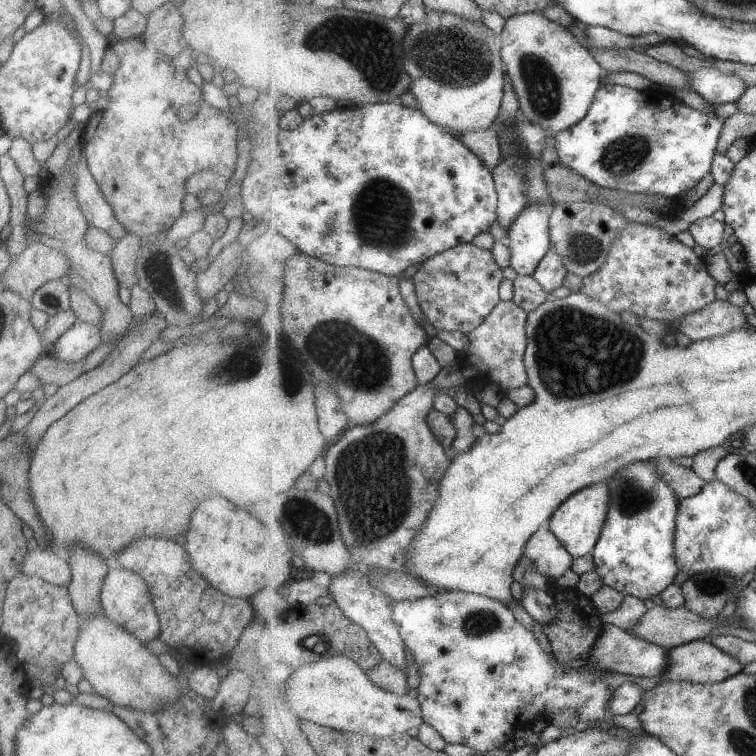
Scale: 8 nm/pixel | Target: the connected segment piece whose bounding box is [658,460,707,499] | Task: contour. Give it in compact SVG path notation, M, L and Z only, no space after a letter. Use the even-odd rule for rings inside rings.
M670 460L659 461L659 476L671 484L671 488L678 492L680 499L686 499L699 494L705 488L707 482L697 476L697 472L691 468L685 468Z

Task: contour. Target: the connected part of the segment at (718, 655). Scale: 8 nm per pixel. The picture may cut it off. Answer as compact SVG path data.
M697 639L669 652L669 669L663 681L717 684L742 672L744 666L707 639Z

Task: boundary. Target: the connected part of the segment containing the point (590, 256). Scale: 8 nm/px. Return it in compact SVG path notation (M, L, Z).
M560 202L551 212L551 244L563 258L571 274L586 277L595 274L609 258L611 244L631 224L623 212L602 202Z

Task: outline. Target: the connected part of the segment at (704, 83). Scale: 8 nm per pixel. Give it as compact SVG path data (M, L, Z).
M699 68L689 73L693 90L713 107L727 102L737 103L750 87L737 74L727 74L715 68Z

